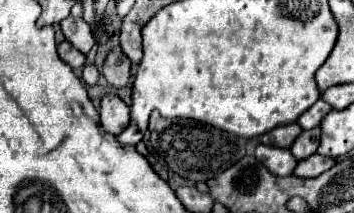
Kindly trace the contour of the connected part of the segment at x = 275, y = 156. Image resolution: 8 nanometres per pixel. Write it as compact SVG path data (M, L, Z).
M257 145L255 157L269 169L269 173L279 175L279 177L291 175L297 165L297 159L289 153L289 149L277 149L269 145Z

